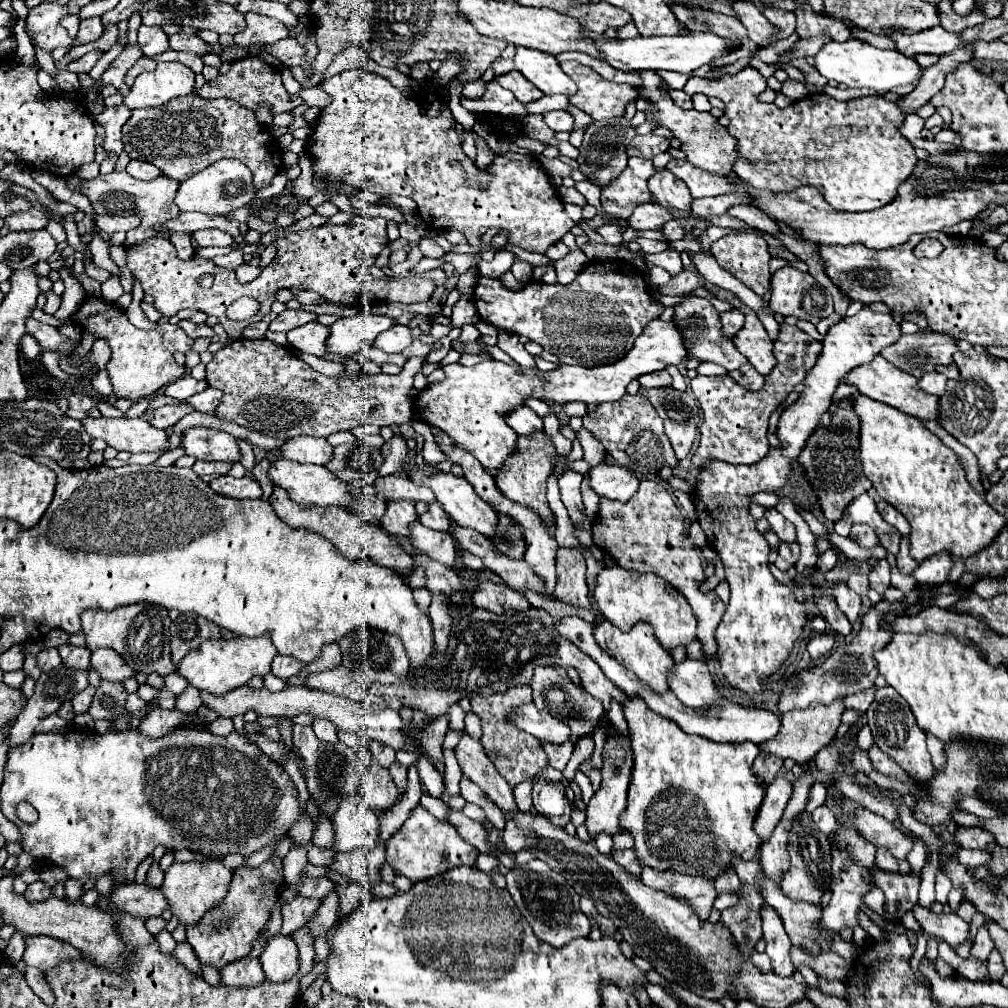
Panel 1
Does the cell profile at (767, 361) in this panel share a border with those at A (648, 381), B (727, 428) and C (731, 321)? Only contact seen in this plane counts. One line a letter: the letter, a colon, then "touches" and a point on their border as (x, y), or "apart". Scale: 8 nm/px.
A: apart
B: touches (775, 359)
C: touches (741, 323)

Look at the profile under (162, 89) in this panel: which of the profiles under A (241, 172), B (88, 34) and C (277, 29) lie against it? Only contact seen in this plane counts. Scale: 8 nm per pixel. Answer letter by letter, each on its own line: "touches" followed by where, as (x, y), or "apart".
A: apart
B: apart
C: apart

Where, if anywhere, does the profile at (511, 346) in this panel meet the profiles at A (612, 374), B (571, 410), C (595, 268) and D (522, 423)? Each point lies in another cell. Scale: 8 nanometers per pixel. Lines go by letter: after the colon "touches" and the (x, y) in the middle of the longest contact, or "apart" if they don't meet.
A: touches (529, 367)
B: apart
C: touches (508, 330)
D: apart

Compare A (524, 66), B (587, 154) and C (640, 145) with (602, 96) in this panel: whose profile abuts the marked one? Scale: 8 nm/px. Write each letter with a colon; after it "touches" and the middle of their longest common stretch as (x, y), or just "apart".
A: touches (570, 79)
B: touches (608, 118)
C: apart

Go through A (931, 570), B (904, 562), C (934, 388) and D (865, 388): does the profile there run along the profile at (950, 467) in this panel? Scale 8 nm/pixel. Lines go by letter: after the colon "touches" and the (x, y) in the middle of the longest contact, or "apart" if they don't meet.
A: touches (937, 553)
B: touches (909, 551)
C: apart
D: touches (890, 405)

